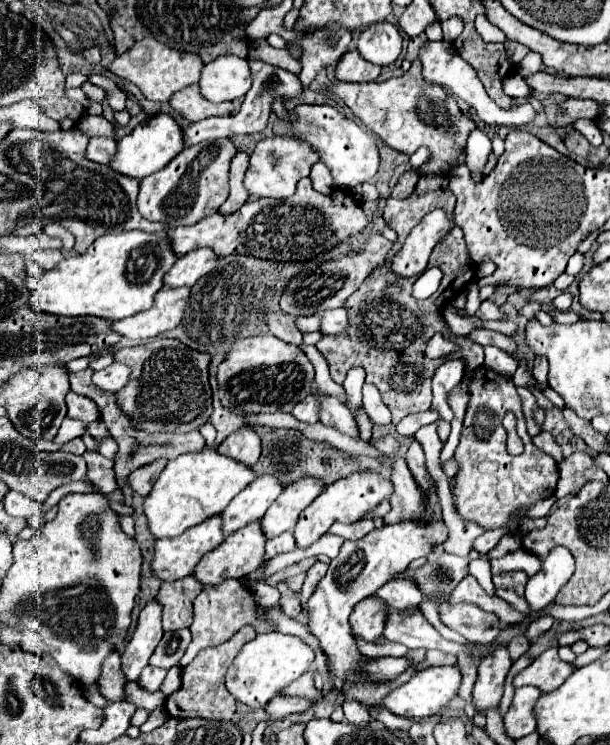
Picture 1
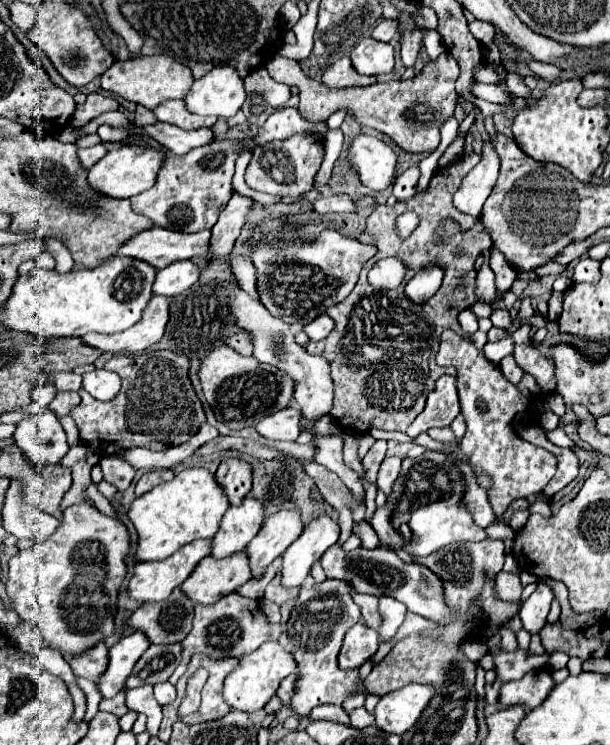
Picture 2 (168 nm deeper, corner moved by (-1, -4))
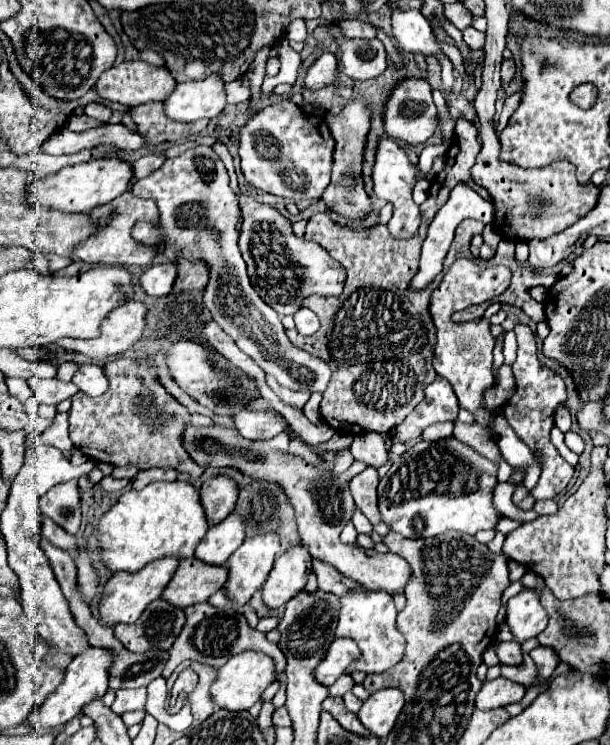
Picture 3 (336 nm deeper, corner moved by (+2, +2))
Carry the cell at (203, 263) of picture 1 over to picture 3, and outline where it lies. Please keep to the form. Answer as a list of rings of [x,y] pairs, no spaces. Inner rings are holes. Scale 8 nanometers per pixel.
[[[156,262],[142,272],[140,284],[144,292],[148,292],[150,296],[164,296],[170,294],[176,276],[178,276],[178,268],[174,262],[164,262],[164,264]]]

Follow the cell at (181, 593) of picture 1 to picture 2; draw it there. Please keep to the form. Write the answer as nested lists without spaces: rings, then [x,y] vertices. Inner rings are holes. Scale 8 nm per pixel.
[[[181,588],[173,590],[169,600],[137,608],[127,626],[143,632],[151,644],[177,644],[189,634],[193,620],[193,602],[181,594]]]

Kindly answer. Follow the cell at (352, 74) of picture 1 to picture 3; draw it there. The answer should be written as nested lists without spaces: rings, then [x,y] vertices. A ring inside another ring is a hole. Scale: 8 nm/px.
[[[324,52],[308,70],[304,86],[310,90],[320,90],[330,84],[338,84],[340,74],[338,74],[338,58],[334,52]]]

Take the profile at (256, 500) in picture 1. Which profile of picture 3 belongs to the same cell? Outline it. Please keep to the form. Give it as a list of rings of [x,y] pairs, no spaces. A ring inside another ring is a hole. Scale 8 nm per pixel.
[[[232,512],[222,522],[210,526],[206,536],[196,548],[196,558],[206,564],[226,564],[230,554],[244,542],[246,530],[242,518]]]

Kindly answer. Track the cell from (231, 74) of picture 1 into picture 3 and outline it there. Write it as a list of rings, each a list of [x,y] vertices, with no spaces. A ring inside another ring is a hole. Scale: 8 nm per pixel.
[[[216,72],[196,82],[182,82],[174,88],[166,104],[166,116],[180,122],[216,118],[226,108],[224,80]]]

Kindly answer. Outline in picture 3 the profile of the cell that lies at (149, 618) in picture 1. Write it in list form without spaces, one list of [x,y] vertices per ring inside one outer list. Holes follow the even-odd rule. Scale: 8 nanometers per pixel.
[[[88,648],[84,654],[76,656],[66,670],[66,678],[64,682],[58,686],[58,690],[46,700],[46,704],[40,704],[28,724],[30,726],[38,726],[38,728],[48,728],[48,726],[56,726],[62,722],[72,720],[74,716],[82,714],[82,708],[94,700],[100,700],[106,690],[108,690],[108,676],[110,676],[110,652],[106,652],[106,648]]]

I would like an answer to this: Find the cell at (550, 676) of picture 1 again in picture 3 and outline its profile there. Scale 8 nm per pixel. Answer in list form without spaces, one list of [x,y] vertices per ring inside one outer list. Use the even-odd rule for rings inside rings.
[[[500,676],[496,680],[484,682],[482,690],[476,696],[476,708],[492,710],[492,708],[510,704],[510,702],[518,702],[524,698],[526,690],[528,688],[524,684],[518,684],[518,682],[512,682]]]

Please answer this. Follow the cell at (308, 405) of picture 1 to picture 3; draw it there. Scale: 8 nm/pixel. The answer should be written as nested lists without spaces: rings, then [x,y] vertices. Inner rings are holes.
[[[270,408],[270,412],[238,412],[234,416],[236,428],[242,434],[242,438],[248,440],[270,440],[286,430],[286,418]]]

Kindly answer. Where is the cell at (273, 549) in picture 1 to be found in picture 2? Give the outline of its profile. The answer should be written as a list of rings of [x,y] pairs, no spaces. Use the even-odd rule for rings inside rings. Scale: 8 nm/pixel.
[[[277,558],[277,562],[273,562],[273,566],[269,566],[267,574],[263,574],[263,578],[257,578],[257,582],[249,580],[247,584],[237,588],[237,594],[241,594],[243,598],[253,598],[253,600],[263,600],[263,590],[269,584],[269,580],[275,578],[277,570],[281,568],[281,558]]]

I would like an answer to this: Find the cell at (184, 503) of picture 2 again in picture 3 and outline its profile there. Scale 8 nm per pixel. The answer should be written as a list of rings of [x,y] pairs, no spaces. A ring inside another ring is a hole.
[[[152,482],[140,492],[124,492],[120,500],[102,516],[98,524],[102,562],[112,572],[136,572],[148,562],[164,556],[188,558],[194,554],[208,528],[200,494],[190,482]]]

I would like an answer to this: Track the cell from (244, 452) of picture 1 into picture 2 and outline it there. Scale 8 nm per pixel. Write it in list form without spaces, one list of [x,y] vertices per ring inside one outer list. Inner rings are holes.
[[[233,458],[223,460],[215,472],[215,480],[219,486],[223,486],[229,504],[239,506],[251,492],[251,466]]]

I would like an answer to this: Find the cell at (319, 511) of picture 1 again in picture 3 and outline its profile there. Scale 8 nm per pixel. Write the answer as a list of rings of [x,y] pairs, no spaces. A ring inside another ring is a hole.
[[[304,544],[288,548],[282,556],[276,558],[276,564],[268,574],[268,580],[262,586],[264,602],[270,608],[280,608],[290,598],[294,598],[306,586],[310,566],[312,556]]]

